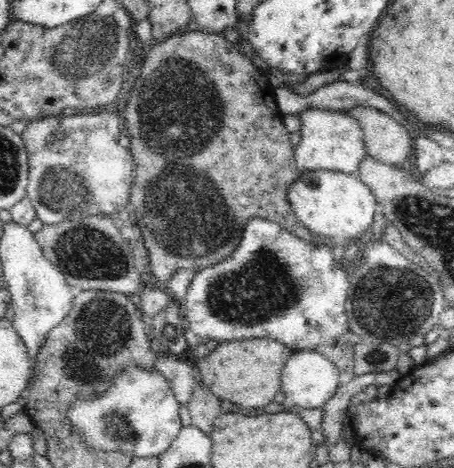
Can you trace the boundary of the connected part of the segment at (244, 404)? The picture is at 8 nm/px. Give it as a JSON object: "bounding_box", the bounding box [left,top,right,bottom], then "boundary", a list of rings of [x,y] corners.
{"bounding_box":[196,337,294,409],"boundary":[[[267,337],[222,341],[213,344],[208,355],[196,360],[198,376],[222,401],[233,402],[243,409],[261,408],[273,403],[280,392],[284,366],[294,353],[287,345]]]}

